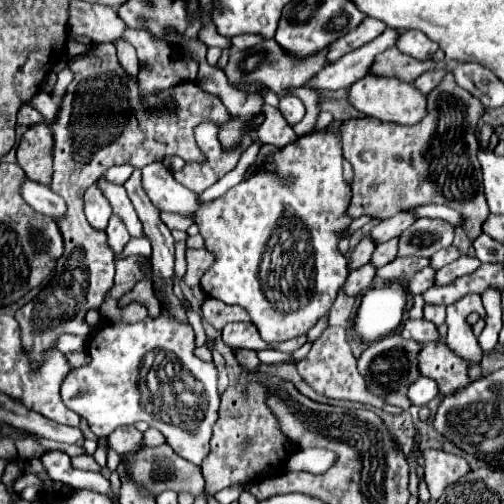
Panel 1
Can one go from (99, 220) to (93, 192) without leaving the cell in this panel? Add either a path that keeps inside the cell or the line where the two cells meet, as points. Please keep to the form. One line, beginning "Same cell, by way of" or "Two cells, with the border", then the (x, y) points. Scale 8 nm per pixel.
Same cell, by way of (103, 206)

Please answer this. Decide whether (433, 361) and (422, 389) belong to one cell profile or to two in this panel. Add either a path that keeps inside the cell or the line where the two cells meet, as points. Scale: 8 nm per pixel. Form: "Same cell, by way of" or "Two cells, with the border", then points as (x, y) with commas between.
Two cells, with the border (420, 376), (426, 376), (427, 378), (434, 380), (437, 383), (439, 395)

